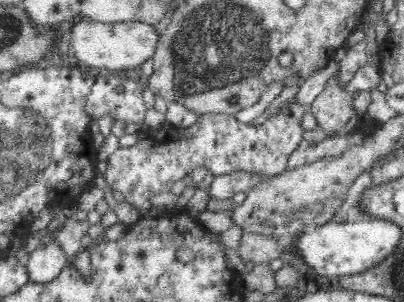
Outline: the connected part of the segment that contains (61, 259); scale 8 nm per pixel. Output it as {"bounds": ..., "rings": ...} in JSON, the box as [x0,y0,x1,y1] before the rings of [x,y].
{"bounds":[23,242,67,284],"rings":[[[53,242],[28,252],[23,262],[28,282],[44,284],[54,280],[67,264],[67,257]]]}

